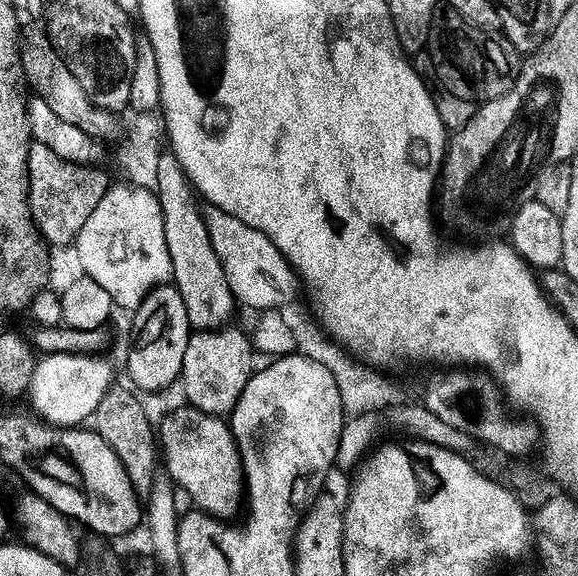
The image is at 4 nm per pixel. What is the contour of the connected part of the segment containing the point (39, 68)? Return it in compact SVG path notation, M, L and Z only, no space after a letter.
M45 33L30 34L27 38L25 35L20 49L25 81L28 86L30 82L31 88L34 89L33 93L45 100L48 108L52 108L52 112L56 112L56 116L60 116L60 120L68 120L68 124L76 124L76 128L80 128L80 132L98 139L102 144L108 144L108 142L114 144L123 137L123 119L115 111L105 110L92 102L85 94L84 88L80 86L79 81L72 76L67 65L55 52L53 44Z

